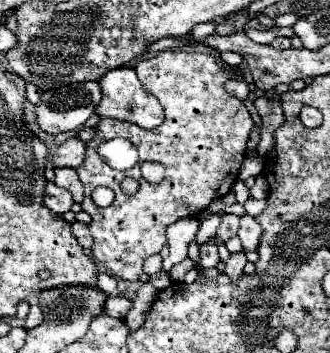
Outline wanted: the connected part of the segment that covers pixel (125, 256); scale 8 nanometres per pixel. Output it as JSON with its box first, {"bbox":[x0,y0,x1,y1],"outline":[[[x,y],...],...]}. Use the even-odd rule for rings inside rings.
{"bbox":[76,51,254,281],"outline":[[[162,51],[156,53],[150,59],[144,59],[136,65],[136,75],[140,79],[140,83],[144,85],[144,89],[148,93],[152,93],[160,105],[164,107],[164,123],[156,129],[142,129],[138,125],[130,125],[126,121],[118,121],[118,119],[100,119],[96,125],[96,135],[88,141],[86,145],[86,155],[84,155],[84,163],[76,169],[82,185],[84,185],[84,201],[82,211],[86,211],[92,221],[88,223],[90,233],[94,237],[94,245],[92,245],[92,257],[106,269],[110,269],[116,277],[124,279],[124,281],[138,281],[142,271],[142,263],[146,257],[160,253],[160,249],[166,245],[166,229],[168,225],[176,223],[182,217],[196,217],[200,211],[204,211],[214,199],[224,197],[234,181],[238,179],[238,171],[240,165],[244,161],[244,151],[246,151],[246,141],[248,135],[254,127],[254,121],[246,109],[246,105],[232,93],[228,93],[224,89],[224,83],[232,77],[232,73],[224,67],[220,67],[216,63],[216,59],[212,55],[204,55],[204,53],[184,53],[184,51]],[[114,137],[124,137],[128,139],[136,149],[138,149],[138,163],[128,169],[128,171],[110,171],[108,165],[104,165],[104,161],[100,159],[100,155],[96,153],[96,147],[104,141],[110,141]],[[144,161],[158,161],[164,165],[166,173],[164,179],[160,183],[148,183],[142,173],[140,173],[140,163]],[[124,177],[134,177],[140,183],[140,189],[136,195],[124,195],[120,189],[120,181]],[[96,187],[110,187],[116,193],[116,199],[110,207],[100,209],[94,205],[94,201],[90,199],[92,189]]]}

